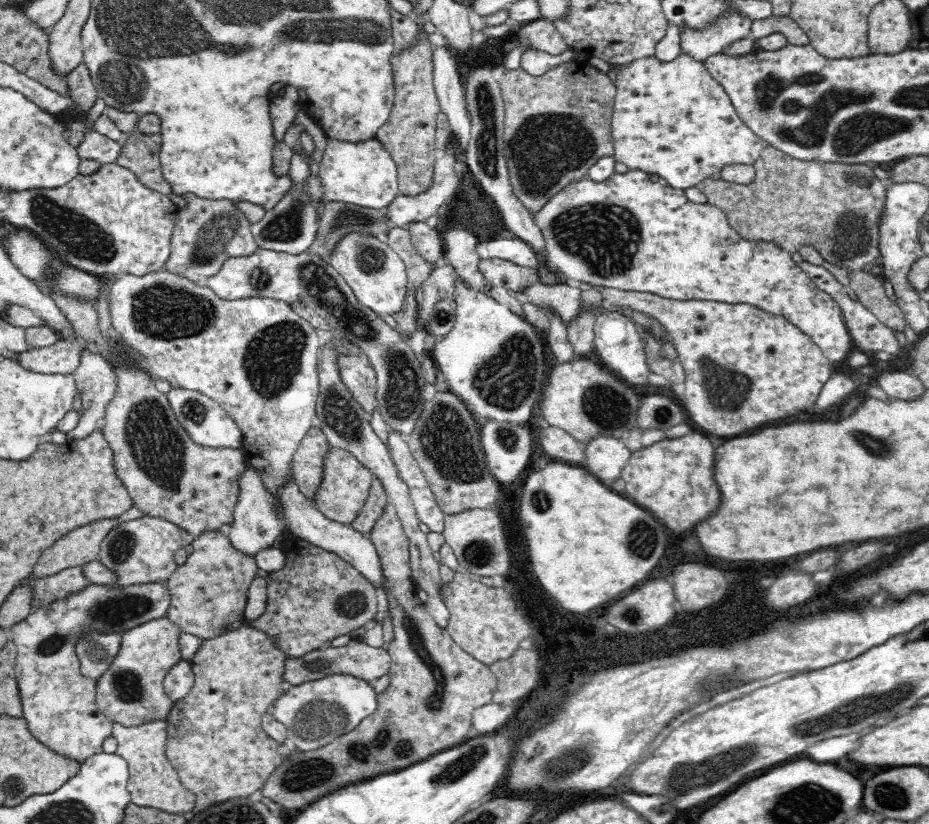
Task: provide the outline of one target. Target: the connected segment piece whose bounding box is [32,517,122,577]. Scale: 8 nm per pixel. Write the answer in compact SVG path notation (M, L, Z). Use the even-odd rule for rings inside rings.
M118 517L104 518L64 534L40 554L33 576L50 577L66 568L82 567L99 560L101 542L121 522Z

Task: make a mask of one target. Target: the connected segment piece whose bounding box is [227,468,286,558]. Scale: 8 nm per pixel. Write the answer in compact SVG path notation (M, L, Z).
M245 468L240 477L240 498L236 503L233 521L230 530L228 530L228 540L232 543L232 547L249 558L256 558L261 550L272 547L272 542L276 540L276 536L280 536L286 531L285 523L278 519L276 511L274 511L275 498L266 490L258 471L252 468Z

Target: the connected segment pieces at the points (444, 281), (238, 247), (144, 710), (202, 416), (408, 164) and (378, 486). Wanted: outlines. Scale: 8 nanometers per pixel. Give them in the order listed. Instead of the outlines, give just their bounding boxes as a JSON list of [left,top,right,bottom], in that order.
[[416,262,457,329],[164,195,259,283],[96,616,181,727],[166,388,243,448],[376,30,441,196],[350,477,389,534]]

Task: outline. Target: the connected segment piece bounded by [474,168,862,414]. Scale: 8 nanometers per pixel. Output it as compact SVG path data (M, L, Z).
M636 168L629 169L627 172L619 174L612 173L606 180L600 182L594 182L592 179L584 178L579 181L574 181L563 188L558 194L555 194L545 205L542 210L539 210L534 214L536 225L541 229L542 236L544 237L544 248L546 249L546 260L543 261L537 251L535 251L528 243L520 240L519 238L506 239L498 236L490 241L484 241L484 246L478 246L474 248L476 255L480 259L488 258L501 258L502 260L508 260L514 262L514 264L526 268L536 269L545 262L552 270L564 276L570 283L580 282L582 284L591 285L594 287L604 287L620 289L625 291L636 291L636 292L651 292L652 294L658 294L664 298L674 298L675 300L710 300L718 302L727 302L728 304L752 304L757 308L763 308L765 312L771 312L772 314L781 314L788 322L795 324L802 332L806 333L824 353L824 356L836 367L830 378L824 382L820 390L820 394L817 396L815 403L813 404L810 414L820 414L820 412L828 412L836 406L840 406L848 396L852 396L858 386L854 379L852 379L852 370L845 369L842 367L843 361L850 348L854 347L852 337L848 332L848 327L844 322L841 308L839 304L833 299L831 294L824 292L818 288L817 284L802 270L800 265L796 265L792 261L790 252L786 248L780 247L777 243L772 240L760 240L760 242L752 242L747 238L744 238L742 234L736 233L730 225L727 213L718 206L714 206L710 203L694 203L688 200L686 197L686 191L684 189L672 188L670 185L662 185L660 181L653 182L650 180L648 172L638 170Z

